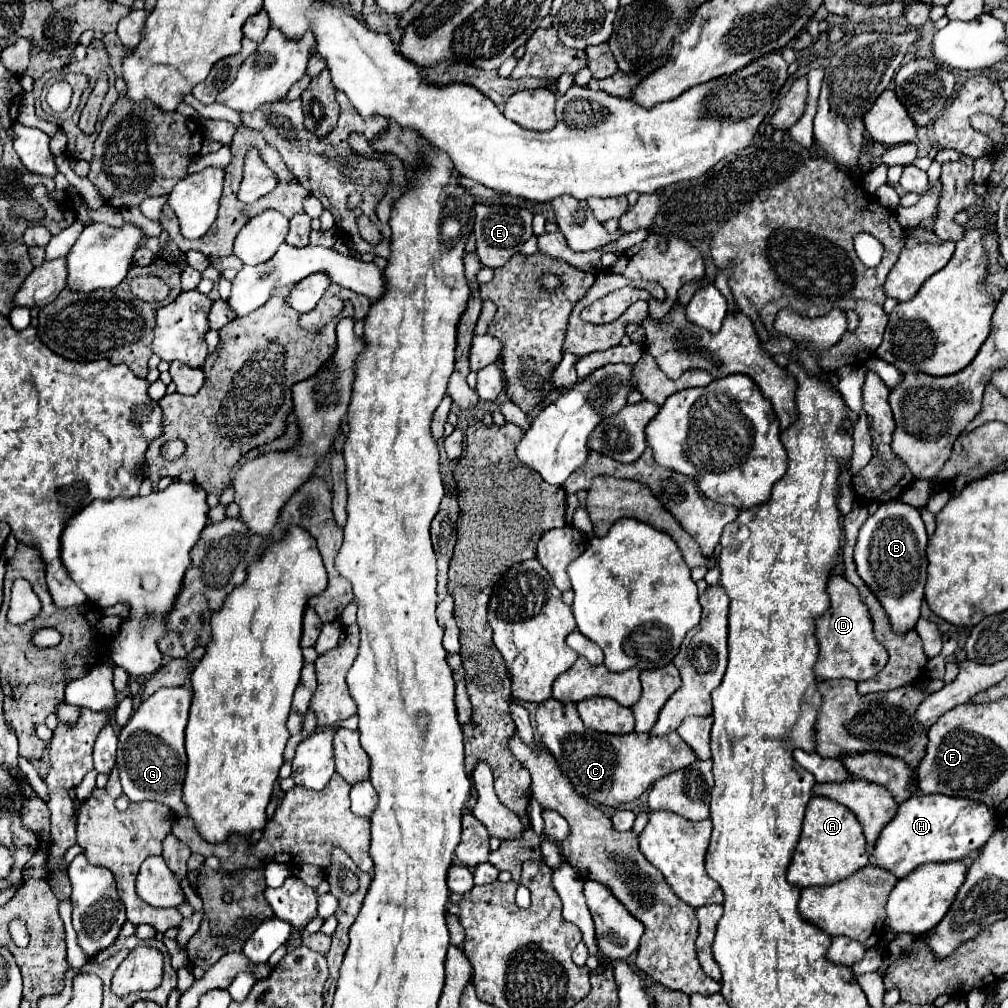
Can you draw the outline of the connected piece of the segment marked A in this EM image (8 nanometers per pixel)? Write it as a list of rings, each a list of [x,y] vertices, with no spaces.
[[[813,796],[807,804],[803,832],[795,848],[795,856],[789,864],[787,880],[799,888],[827,886],[849,878],[867,864],[869,864],[867,842],[857,816],[835,800]]]

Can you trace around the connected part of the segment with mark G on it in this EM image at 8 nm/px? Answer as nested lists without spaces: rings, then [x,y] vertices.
[[[161,688],[149,696],[119,732],[117,766],[123,792],[131,802],[163,802],[177,818],[187,816],[183,806],[183,778],[187,770],[185,726],[191,704],[191,688]]]

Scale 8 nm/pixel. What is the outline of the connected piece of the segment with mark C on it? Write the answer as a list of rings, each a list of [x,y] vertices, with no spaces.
[[[553,698],[537,706],[535,730],[539,742],[551,750],[551,754],[555,756],[561,770],[569,776],[575,790],[587,796],[589,800],[611,808],[633,802],[657,778],[681,770],[697,760],[693,750],[679,738],[677,732],[665,736],[655,736],[651,732],[631,732],[625,736],[599,734],[585,728],[573,702],[559,702]]]

